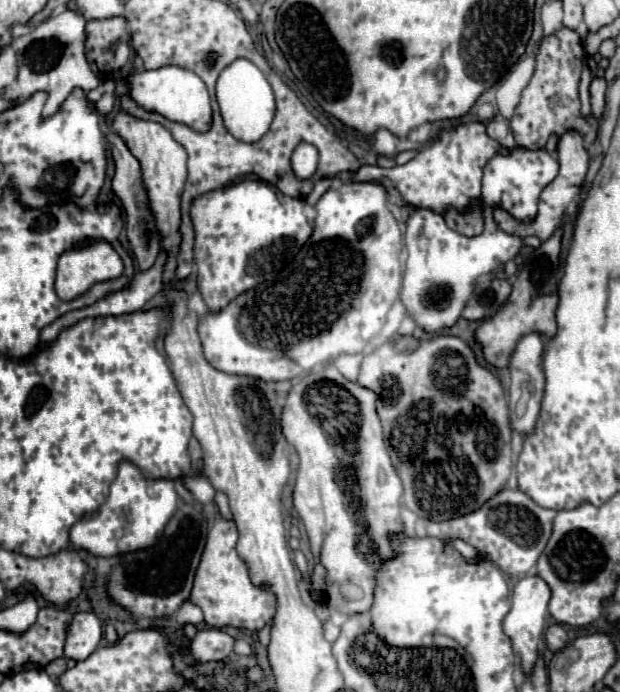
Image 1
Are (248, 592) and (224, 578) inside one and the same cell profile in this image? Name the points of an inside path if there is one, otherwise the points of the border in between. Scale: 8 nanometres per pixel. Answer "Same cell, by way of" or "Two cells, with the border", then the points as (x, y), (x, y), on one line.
Same cell, by way of (238, 581)

